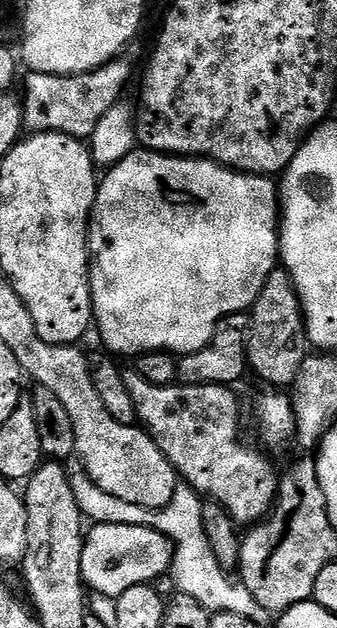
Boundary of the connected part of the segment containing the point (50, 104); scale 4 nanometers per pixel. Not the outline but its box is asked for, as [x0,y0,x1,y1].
[22,54,136,141]

